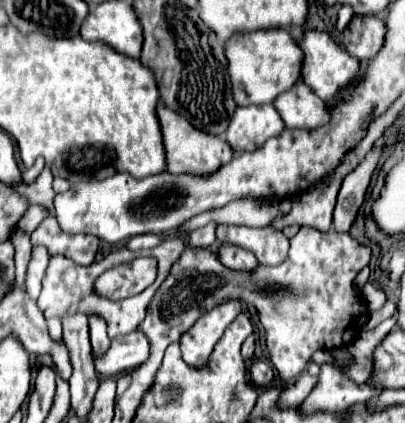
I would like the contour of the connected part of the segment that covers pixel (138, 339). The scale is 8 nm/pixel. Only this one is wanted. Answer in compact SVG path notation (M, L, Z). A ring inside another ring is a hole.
M135 330L125 336L117 336L111 340L111 348L105 358L95 358L95 370L101 376L123 374L149 358L149 340L145 332Z

